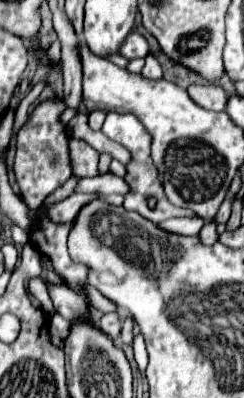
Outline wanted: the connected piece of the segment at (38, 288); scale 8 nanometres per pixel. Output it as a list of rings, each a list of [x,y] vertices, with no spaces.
[[[30,279],[30,281],[28,281],[28,289],[30,289],[30,293],[42,303],[42,309],[46,311],[46,315],[54,315],[54,307],[52,307],[50,295],[46,293],[44,281],[42,281],[42,279]]]

